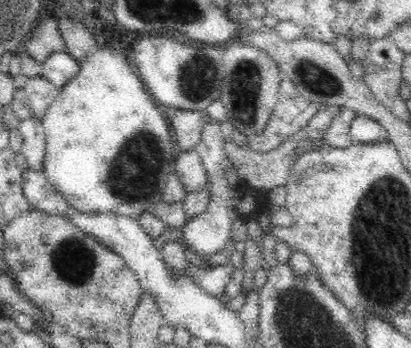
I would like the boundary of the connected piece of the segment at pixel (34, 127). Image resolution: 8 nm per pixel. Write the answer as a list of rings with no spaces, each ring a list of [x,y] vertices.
[[[33,116],[20,122],[20,152],[26,158],[29,170],[42,170],[45,156],[45,135],[40,119]]]

